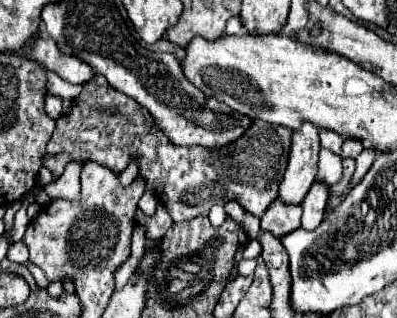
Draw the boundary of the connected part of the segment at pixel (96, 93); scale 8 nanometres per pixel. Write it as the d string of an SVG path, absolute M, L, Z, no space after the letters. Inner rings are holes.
M96 75L72 101L70 117L60 117L56 121L46 153L66 153L72 161L94 161L118 173L120 149L130 161L138 161L138 175L146 181L146 191L152 191L158 197L174 221L186 221L198 215L208 215L212 205L226 205L228 201L238 201L250 215L262 217L270 203L278 197L278 185L288 163L290 141L290 129L254 119L244 137L238 137L218 149L174 145L154 123L148 109L112 89L102 75ZM102 105L110 107L114 113L102 111Z

